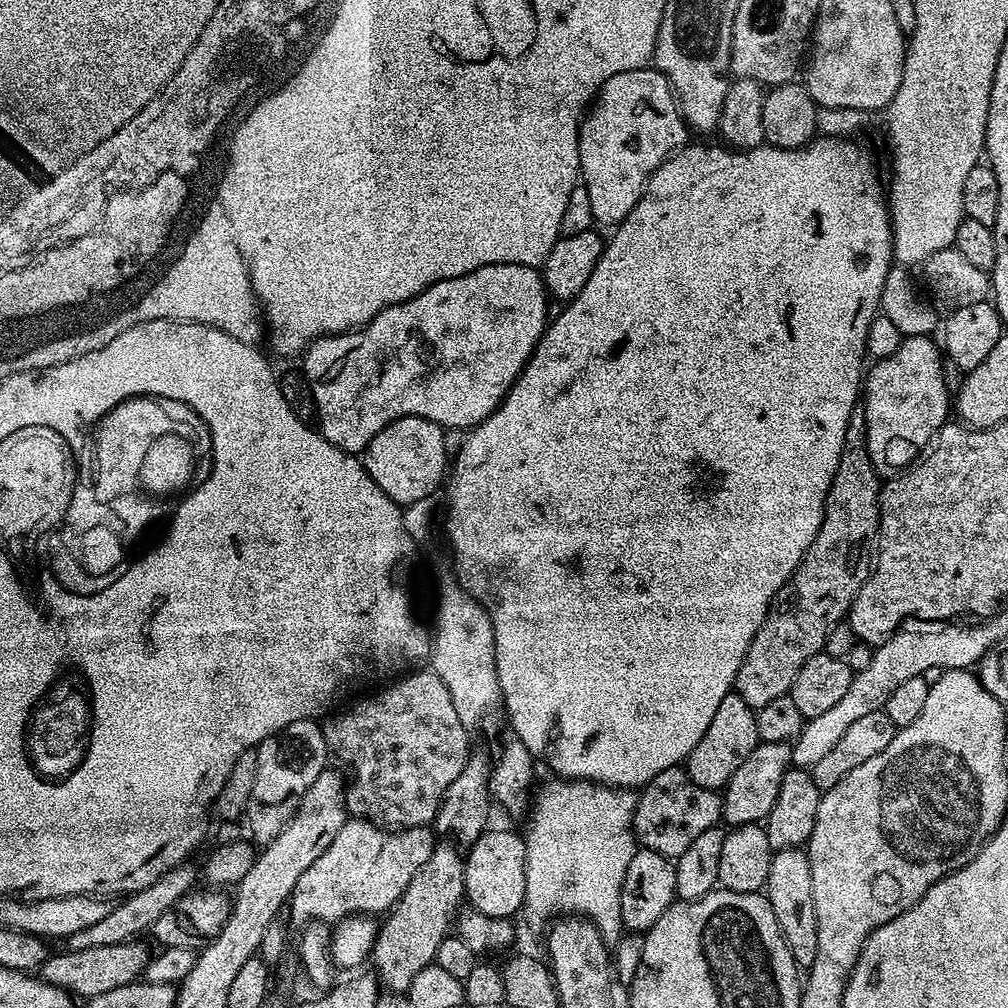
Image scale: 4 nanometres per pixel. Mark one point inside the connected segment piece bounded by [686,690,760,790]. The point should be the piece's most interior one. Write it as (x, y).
(732, 735)

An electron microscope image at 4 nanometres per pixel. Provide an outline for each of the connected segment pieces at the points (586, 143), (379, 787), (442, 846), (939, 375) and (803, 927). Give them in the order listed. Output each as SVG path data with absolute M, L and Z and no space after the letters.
M630 70L621 74L614 74L614 78L610 78L601 86L599 93L594 103L587 109L586 115L583 117L580 125L580 180L590 194L591 209L593 211L593 218L597 225L609 224L615 226L624 221L630 214L630 210L634 210L634 206L638 206L639 198L636 197L636 140L628 140L628 74Z
M431 670L409 672L376 690L357 708L348 708L341 716L331 716L322 724L329 753L352 767L352 780L350 776L346 784L347 811L355 819L379 824L385 830L431 825L440 803L444 801L446 790L450 790L454 778L462 774L470 755L470 732L462 726L458 710L454 710L454 698L450 698L446 682L442 682L442 678Z
M452 842L437 843L432 856L426 858L426 866L410 878L410 886L406 886L400 899L383 917L384 924L382 920L376 933L370 964L376 967L375 975L387 991L389 988L392 992L407 993L418 970L435 961L438 946L442 946L444 937L449 935L457 919L456 907L464 899L464 856L461 849Z
M905 336L890 358L875 361L867 369L862 384L862 401L866 412L867 446L877 472L891 478L907 469L932 443L932 437L950 416L950 394L944 385L942 348L932 336Z
M803 847L782 848L773 855L766 895L774 910L774 918L778 918L778 926L790 946L790 954L801 969L811 968L818 954L818 918L814 910L810 862Z

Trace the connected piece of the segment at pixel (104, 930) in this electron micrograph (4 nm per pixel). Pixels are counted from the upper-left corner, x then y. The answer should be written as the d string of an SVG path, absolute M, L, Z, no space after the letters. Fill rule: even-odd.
M182 863L171 872L158 878L152 885L146 886L146 890L134 892L131 896L123 897L119 902L113 903L110 915L106 918L102 918L87 930L81 930L79 934L68 936L67 951L90 950L94 946L114 946L118 942L143 937L143 932L145 935L151 929L152 924L158 922L158 918L162 918L162 914L166 914L166 910L170 910L170 906L174 906L174 902L178 902L178 898L193 891L195 884L192 883L195 882L196 876L198 880L198 872L197 869L195 872L191 866L191 863Z

